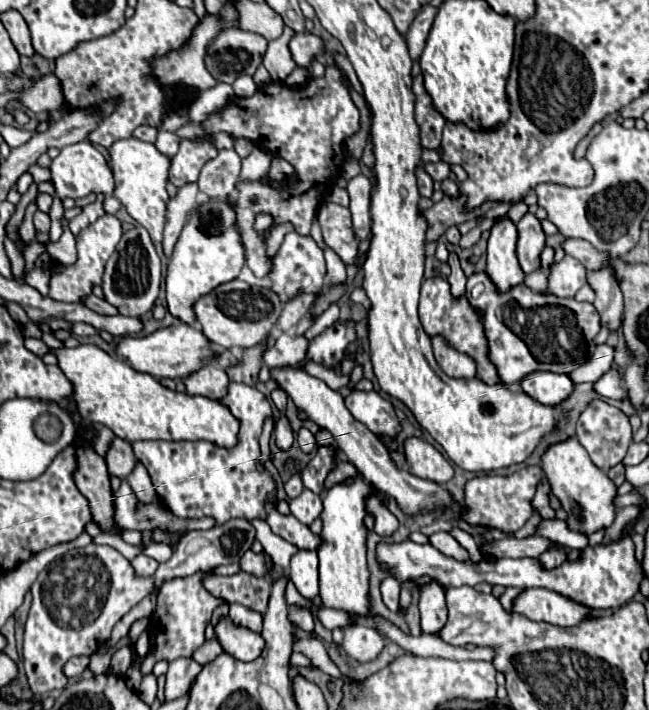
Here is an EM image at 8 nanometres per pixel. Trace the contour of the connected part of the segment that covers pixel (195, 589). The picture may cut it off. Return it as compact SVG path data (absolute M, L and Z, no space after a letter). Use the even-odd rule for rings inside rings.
M197 571L197 575L167 579L157 595L157 607L151 617L153 631L153 649L141 661L141 675L149 675L157 661L173 661L177 657L191 657L205 643L205 629L211 623L211 613L225 603L225 599L217 599L209 595L205 587L201 587L201 579L215 575L215 571Z

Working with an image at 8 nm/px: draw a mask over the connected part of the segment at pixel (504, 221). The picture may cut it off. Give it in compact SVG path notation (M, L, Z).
M497 217L487 241L487 275L499 291L523 283L525 273L517 263L517 227L507 217Z

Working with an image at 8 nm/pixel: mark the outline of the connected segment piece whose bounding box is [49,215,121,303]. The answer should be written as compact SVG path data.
M103 215L97 219L93 225L83 229L77 237L77 263L71 267L63 265L63 271L59 275L51 277L51 287L49 287L49 297L65 303L81 301L83 295L91 293L91 285L101 285L101 275L107 259L115 251L117 243L121 239L121 221L113 215Z

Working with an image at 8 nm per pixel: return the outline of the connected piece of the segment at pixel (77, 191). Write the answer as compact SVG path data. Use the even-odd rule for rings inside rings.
M81 141L75 145L67 145L61 149L61 153L53 159L51 167L51 179L55 183L55 196L53 205L49 209L49 217L51 217L51 229L49 229L49 241L57 243L59 237L63 235L63 227L61 227L61 218L63 216L63 197L87 197L89 193L103 193L103 195L111 195L113 193L113 173L109 171L109 165L105 161L105 157L89 143L89 141Z

